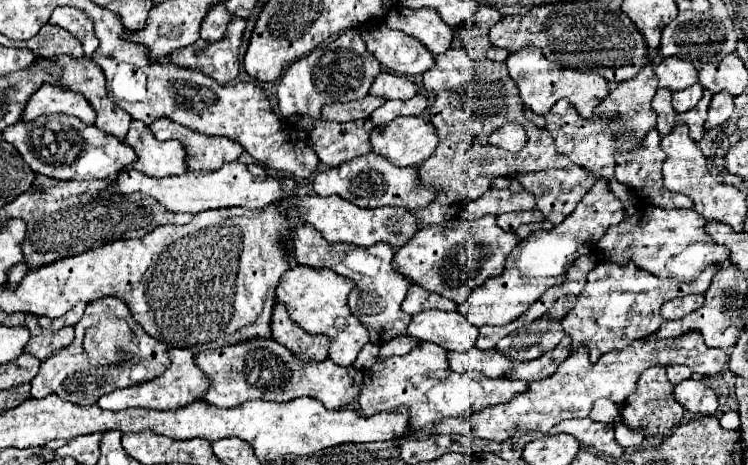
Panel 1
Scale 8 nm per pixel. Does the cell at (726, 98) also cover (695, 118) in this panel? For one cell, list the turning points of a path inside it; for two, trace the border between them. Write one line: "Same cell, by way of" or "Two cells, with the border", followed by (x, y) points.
Two cells, with the border (705, 130), (705, 122), (707, 119), (708, 107), (710, 106), (713, 94)

